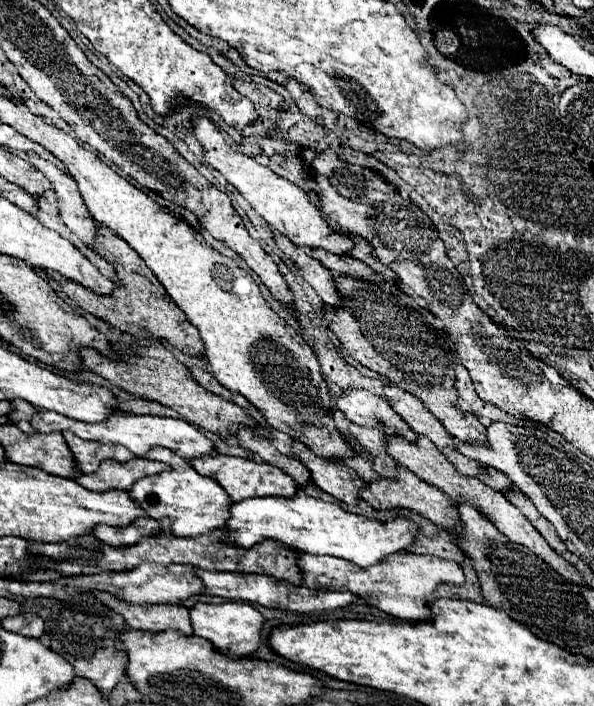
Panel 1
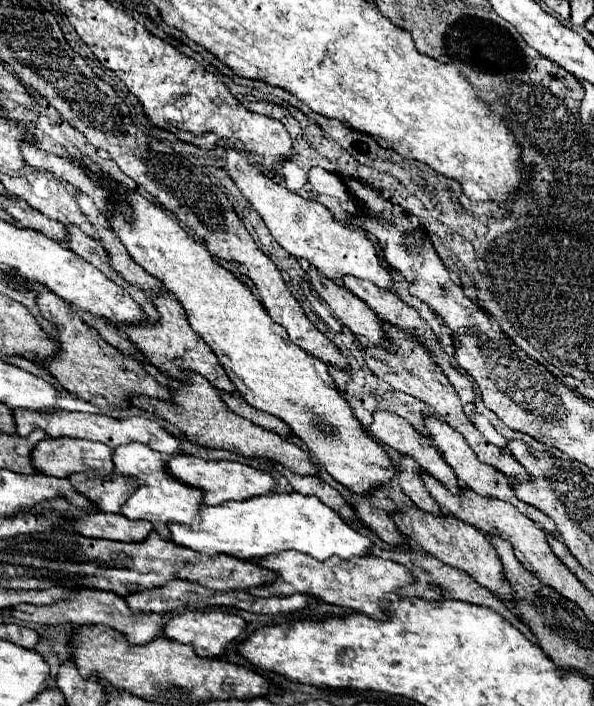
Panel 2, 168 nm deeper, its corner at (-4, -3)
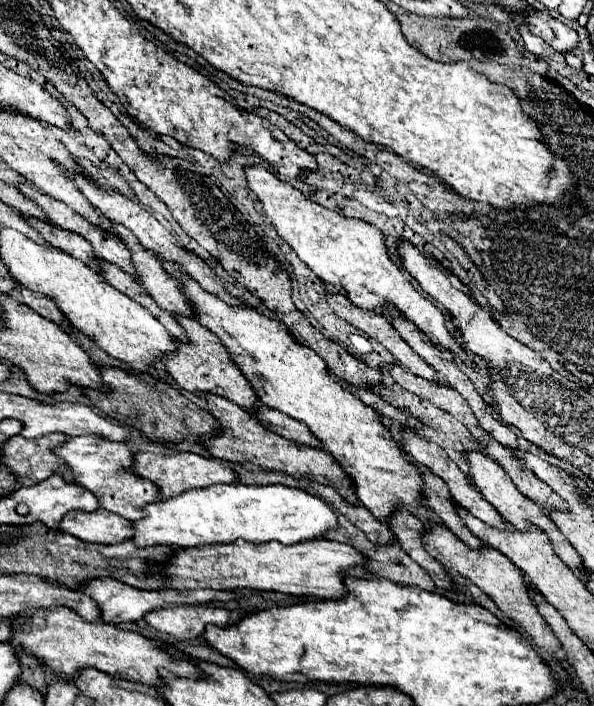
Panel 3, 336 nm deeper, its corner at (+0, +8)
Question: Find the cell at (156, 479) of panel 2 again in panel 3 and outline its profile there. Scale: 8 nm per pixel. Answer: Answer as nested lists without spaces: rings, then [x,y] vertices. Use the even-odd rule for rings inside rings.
[[[79,436],[79,438],[69,438],[61,446],[53,448],[53,454],[69,466],[73,474],[73,482],[77,486],[83,486],[85,490],[97,496],[101,508],[115,512],[131,522],[143,516],[143,504],[149,504],[151,500],[159,500],[155,484],[127,472],[127,468],[131,468],[133,464],[133,454],[123,442],[99,440],[95,436]]]

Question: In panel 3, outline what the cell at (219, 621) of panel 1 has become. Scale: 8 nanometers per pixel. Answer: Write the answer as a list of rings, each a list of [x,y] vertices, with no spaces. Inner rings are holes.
[[[205,604],[195,606],[169,606],[147,612],[143,620],[159,632],[171,634],[179,640],[193,640],[203,634],[205,624],[227,626],[229,612],[225,608],[211,608]]]

